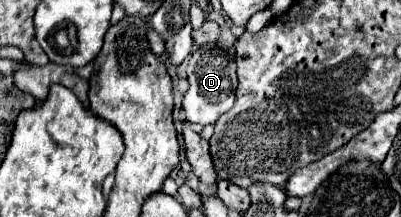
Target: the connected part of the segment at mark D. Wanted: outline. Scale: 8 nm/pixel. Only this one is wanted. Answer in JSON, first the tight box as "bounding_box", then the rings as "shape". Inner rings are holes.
{"bounding_box":[182,45,238,125],"shape":[[[206,45],[196,49],[188,61],[188,83],[190,89],[182,101],[186,121],[198,125],[212,125],[220,115],[230,111],[234,105],[238,77],[236,77],[236,63],[232,55],[218,49],[216,45]]]}

